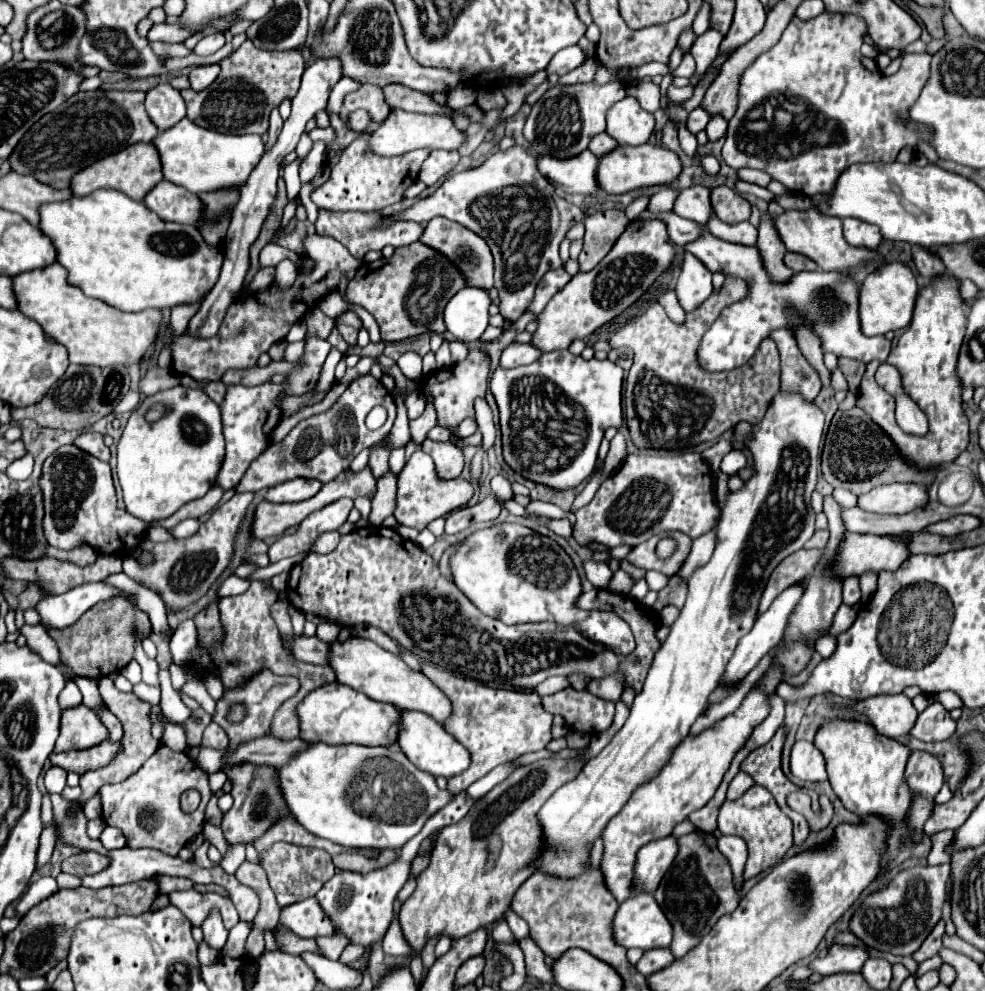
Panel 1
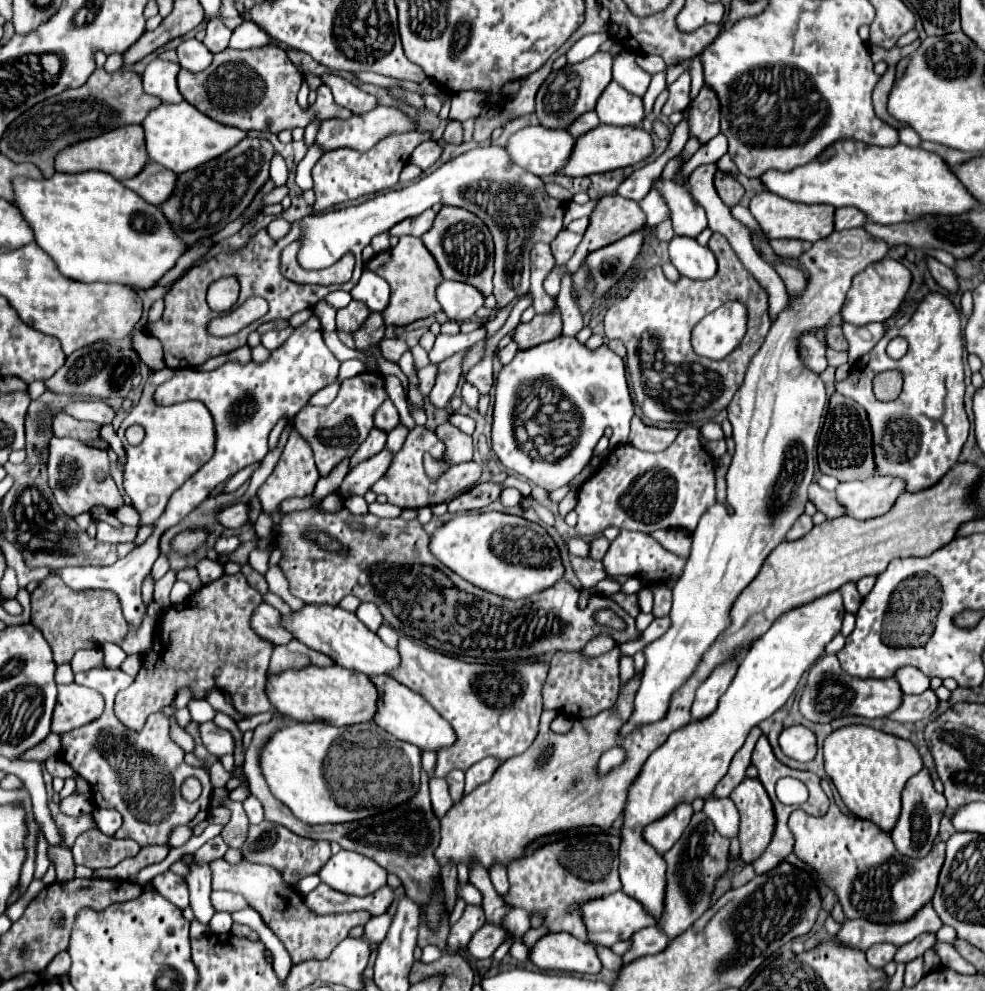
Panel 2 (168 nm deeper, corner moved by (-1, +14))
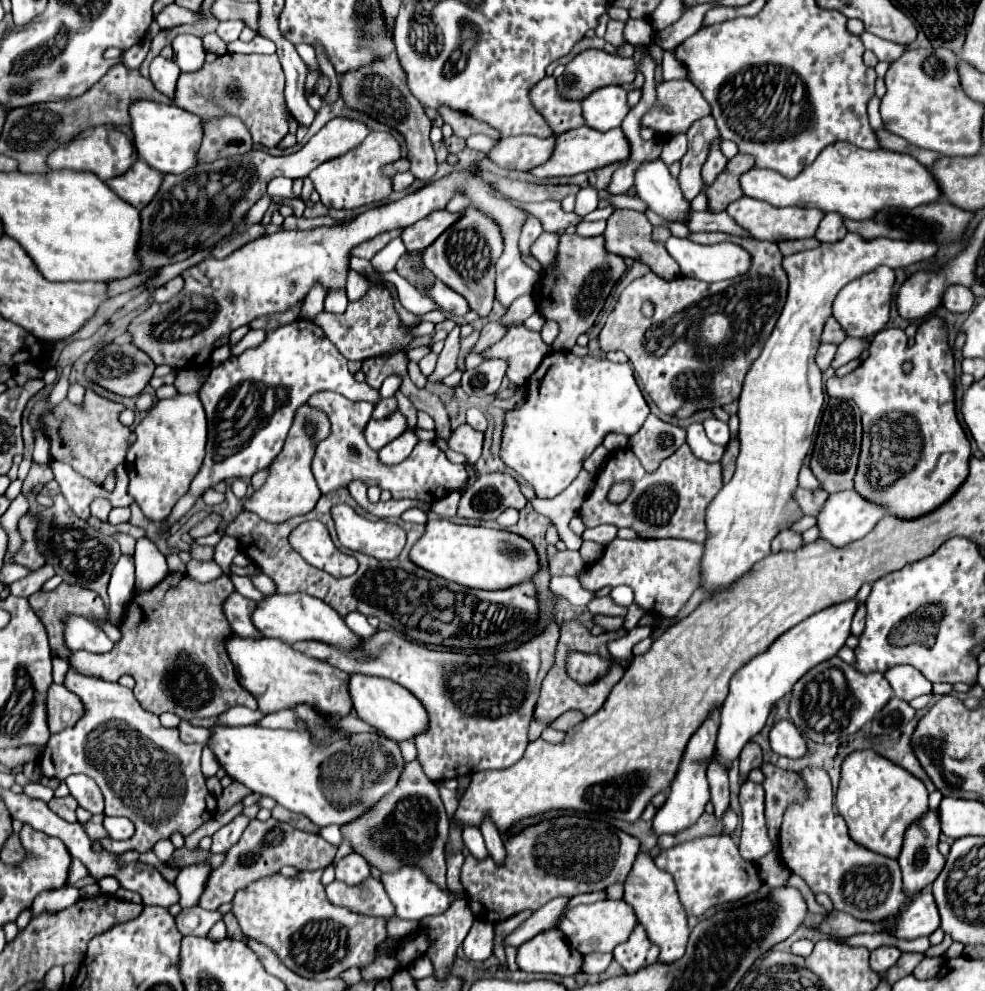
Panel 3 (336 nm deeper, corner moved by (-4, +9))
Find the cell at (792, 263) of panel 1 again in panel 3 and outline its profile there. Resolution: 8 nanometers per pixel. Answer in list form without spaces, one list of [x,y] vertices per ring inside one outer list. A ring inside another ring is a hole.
[[[796,239],[796,241],[784,241],[784,243],[778,243],[778,247],[780,247],[780,251],[782,251],[784,255],[794,255],[794,253],[800,253],[800,251],[804,251],[804,249],[806,249],[804,239]]]

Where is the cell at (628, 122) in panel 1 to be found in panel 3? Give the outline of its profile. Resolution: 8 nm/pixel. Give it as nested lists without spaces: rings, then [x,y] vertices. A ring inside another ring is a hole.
[[[608,85],[592,91],[580,101],[584,123],[596,131],[610,131],[620,127],[628,115],[626,91],[618,85]]]

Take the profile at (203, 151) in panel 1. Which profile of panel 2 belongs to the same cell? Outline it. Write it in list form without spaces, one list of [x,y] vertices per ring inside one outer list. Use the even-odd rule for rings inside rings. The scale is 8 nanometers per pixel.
[[[189,102],[161,104],[159,108],[149,112],[149,116],[143,120],[141,126],[145,128],[145,144],[147,144],[149,160],[153,160],[177,174],[193,170],[209,160],[221,156],[223,152],[237,146],[243,138],[247,138],[245,130],[239,130],[235,126],[217,124],[209,116],[201,114]]]

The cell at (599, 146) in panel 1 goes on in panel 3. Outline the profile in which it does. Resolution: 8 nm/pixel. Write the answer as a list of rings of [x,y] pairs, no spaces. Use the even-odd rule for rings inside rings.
[[[550,75],[530,91],[530,99],[540,113],[548,117],[548,123],[556,135],[584,125],[584,119],[580,119],[580,103],[562,97],[556,89],[556,79]]]

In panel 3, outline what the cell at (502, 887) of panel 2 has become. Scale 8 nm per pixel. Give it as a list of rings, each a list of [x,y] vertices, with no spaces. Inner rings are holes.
[[[488,815],[480,823],[480,831],[482,831],[482,837],[486,841],[486,849],[488,849],[490,857],[496,863],[502,863],[504,861],[504,841],[502,841],[502,835],[500,835],[498,827],[492,823],[492,819],[488,819]]]

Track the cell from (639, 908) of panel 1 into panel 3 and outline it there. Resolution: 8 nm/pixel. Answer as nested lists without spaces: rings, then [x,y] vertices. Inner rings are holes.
[[[598,901],[594,905],[576,905],[572,909],[568,909],[558,925],[558,931],[564,933],[564,937],[568,939],[570,947],[576,949],[578,953],[586,955],[586,953],[594,953],[594,951],[614,951],[614,947],[622,941],[628,939],[628,935],[632,933],[632,929],[636,927],[636,915],[632,911],[632,907],[624,901]]]

